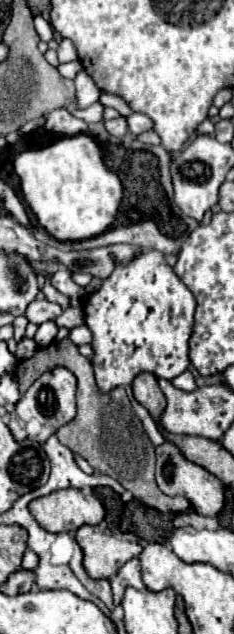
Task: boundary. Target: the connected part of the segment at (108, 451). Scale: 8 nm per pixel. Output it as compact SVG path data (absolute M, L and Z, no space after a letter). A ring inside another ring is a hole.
M64 338L60 342L54 342L46 348L36 350L36 354L32 358L20 360L20 364L16 366L16 380L18 380L20 394L24 394L28 390L28 386L34 380L38 380L44 372L48 372L50 368L56 368L56 366L68 368L78 378L78 392L76 392L78 414L72 422L68 422L66 426L62 426L56 432L58 440L64 446L68 446L72 452L86 458L94 470L118 480L126 490L130 490L134 494L134 498L138 498L146 506L156 508L160 512L174 512L174 514L190 510L190 502L186 498L166 496L156 486L156 482L154 482L154 444L150 442L148 434L144 432L142 422L134 414L124 388L114 388L110 394L98 392L98 386L94 384L92 364L88 358L84 358L78 352L78 346L74 342Z

